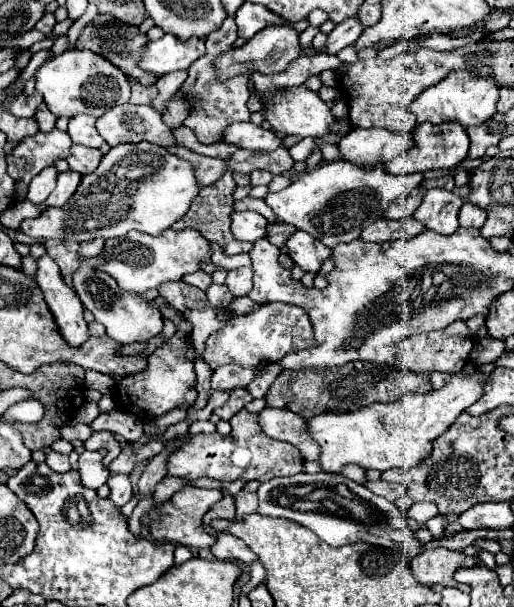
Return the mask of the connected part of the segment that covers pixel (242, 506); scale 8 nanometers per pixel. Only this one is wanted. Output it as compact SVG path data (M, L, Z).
M247 481L245 487L235 495L235 513L237 513L237 519L257 511L257 493L255 493L257 487L259 487L257 481Z

